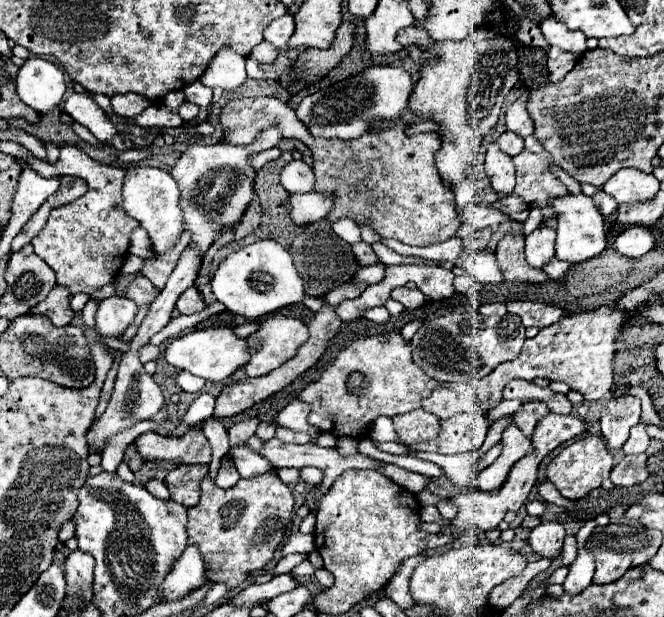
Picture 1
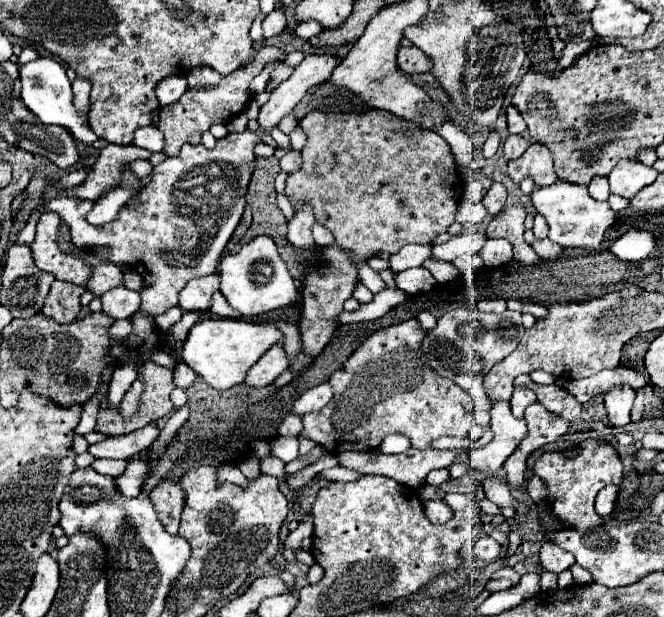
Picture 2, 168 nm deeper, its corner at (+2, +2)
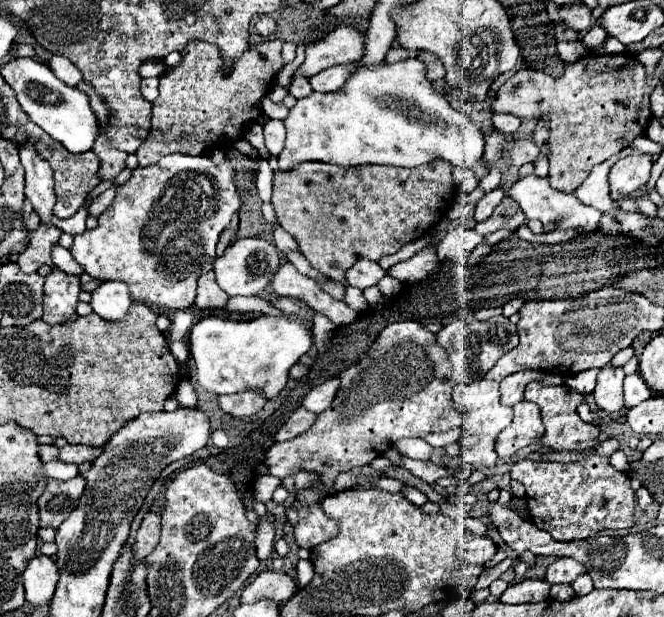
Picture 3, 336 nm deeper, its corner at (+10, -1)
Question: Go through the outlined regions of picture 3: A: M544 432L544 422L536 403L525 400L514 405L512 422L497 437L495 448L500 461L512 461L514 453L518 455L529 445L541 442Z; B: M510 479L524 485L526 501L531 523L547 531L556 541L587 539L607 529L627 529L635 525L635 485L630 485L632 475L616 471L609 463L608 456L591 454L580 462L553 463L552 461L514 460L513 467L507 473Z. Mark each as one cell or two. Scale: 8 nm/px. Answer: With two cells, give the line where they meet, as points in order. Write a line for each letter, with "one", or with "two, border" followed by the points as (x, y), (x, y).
A: one
B: one

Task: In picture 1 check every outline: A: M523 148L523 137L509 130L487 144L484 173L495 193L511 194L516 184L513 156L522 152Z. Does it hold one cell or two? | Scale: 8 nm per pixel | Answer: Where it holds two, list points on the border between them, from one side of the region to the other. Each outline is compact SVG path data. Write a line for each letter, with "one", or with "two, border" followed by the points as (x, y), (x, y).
A: two, border (496, 141), (501, 151), (512, 156)

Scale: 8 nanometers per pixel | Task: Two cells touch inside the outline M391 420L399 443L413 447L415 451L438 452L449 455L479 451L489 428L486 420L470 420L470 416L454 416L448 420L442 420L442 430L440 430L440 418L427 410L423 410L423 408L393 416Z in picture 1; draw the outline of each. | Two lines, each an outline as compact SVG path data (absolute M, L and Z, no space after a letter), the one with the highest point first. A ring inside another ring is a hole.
M423 408L393 416L391 420L399 443L406 446L431 442L440 434L440 418Z
M454 416L442 420L442 430L436 440L418 443L413 445L413 449L449 455L479 451L487 436L488 428L486 420L470 420L470 416Z

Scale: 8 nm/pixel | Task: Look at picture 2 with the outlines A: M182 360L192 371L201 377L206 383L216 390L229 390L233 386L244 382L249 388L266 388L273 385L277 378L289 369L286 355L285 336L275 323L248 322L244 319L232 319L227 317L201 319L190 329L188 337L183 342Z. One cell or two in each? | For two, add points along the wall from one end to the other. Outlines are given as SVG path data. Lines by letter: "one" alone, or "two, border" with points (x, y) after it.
A: two, border (282, 349), (278, 345), (274, 345), (247, 372), (244, 381)

